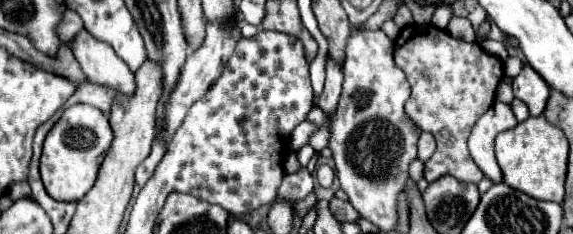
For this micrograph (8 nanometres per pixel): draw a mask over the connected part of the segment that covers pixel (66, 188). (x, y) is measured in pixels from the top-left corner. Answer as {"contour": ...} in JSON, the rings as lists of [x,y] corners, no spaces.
{"contour":[[[76,104],[64,110],[62,118],[48,132],[40,158],[40,176],[46,186],[46,192],[54,200],[78,202],[92,188],[98,168],[110,148],[110,142],[112,130],[108,118],[98,108]]]}

